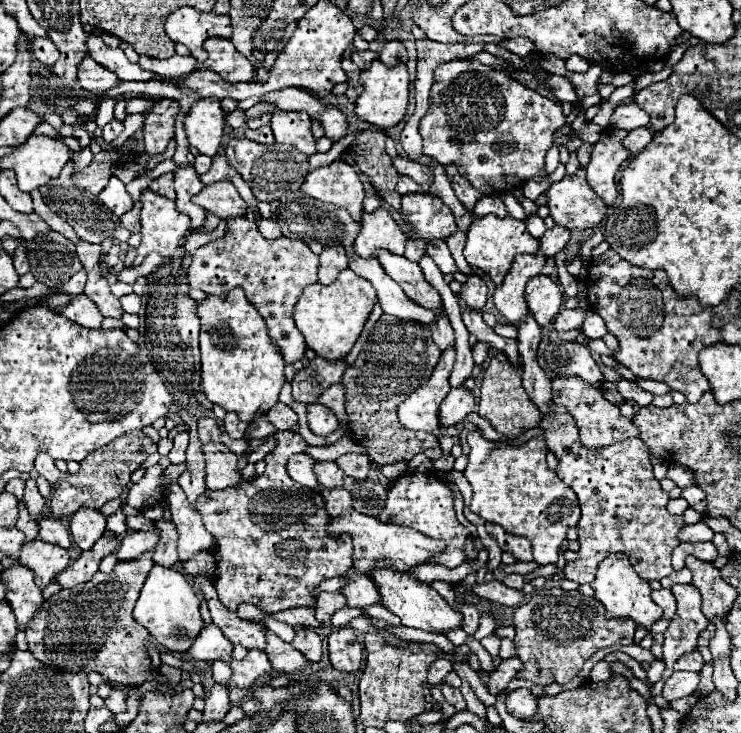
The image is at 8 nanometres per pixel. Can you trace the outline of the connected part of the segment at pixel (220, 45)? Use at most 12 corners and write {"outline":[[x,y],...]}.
{"outline":[[228,38],[204,42],[202,68],[226,82],[252,82],[254,66]]}

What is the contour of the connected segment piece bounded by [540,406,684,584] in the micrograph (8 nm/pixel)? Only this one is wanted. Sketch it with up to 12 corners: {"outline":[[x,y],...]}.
{"outline":[[562,406],[544,416],[556,474],[576,492],[578,560],[590,584],[628,554],[648,582],[672,572],[682,516],[640,438],[580,444]]}

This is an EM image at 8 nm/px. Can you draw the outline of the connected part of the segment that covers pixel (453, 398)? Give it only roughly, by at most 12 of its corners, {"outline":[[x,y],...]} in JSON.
{"outline":[[452,388],[440,404],[440,426],[454,426],[474,412],[470,388]]}

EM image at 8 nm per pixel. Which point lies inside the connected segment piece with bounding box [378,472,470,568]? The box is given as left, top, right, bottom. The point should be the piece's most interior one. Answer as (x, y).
(417, 499)

